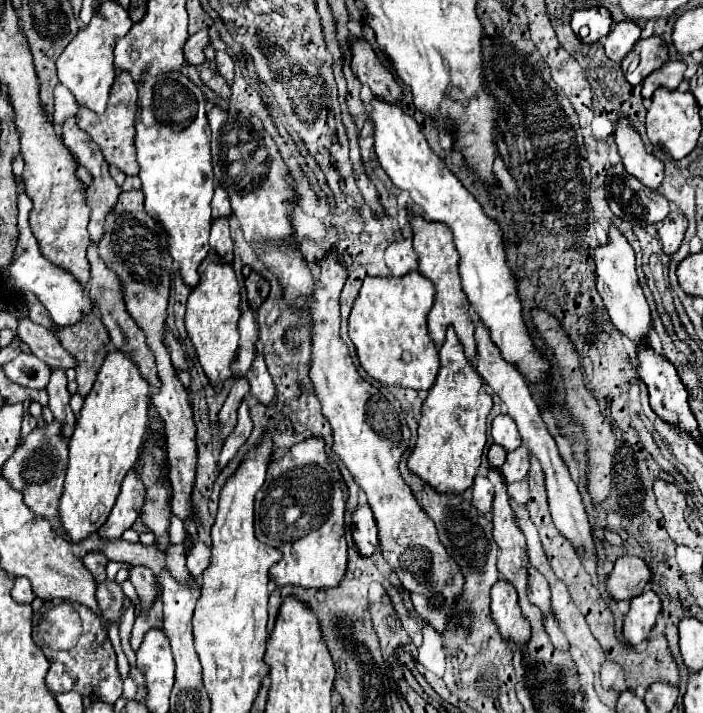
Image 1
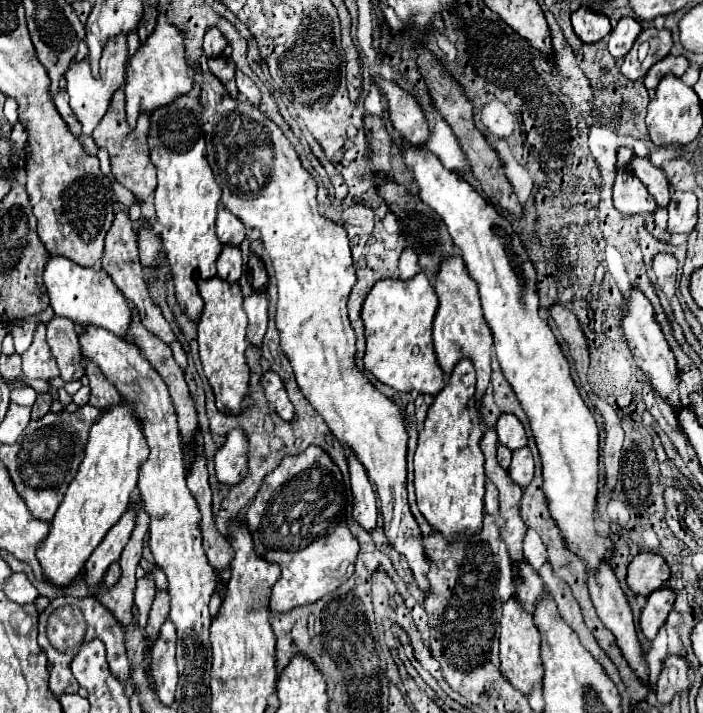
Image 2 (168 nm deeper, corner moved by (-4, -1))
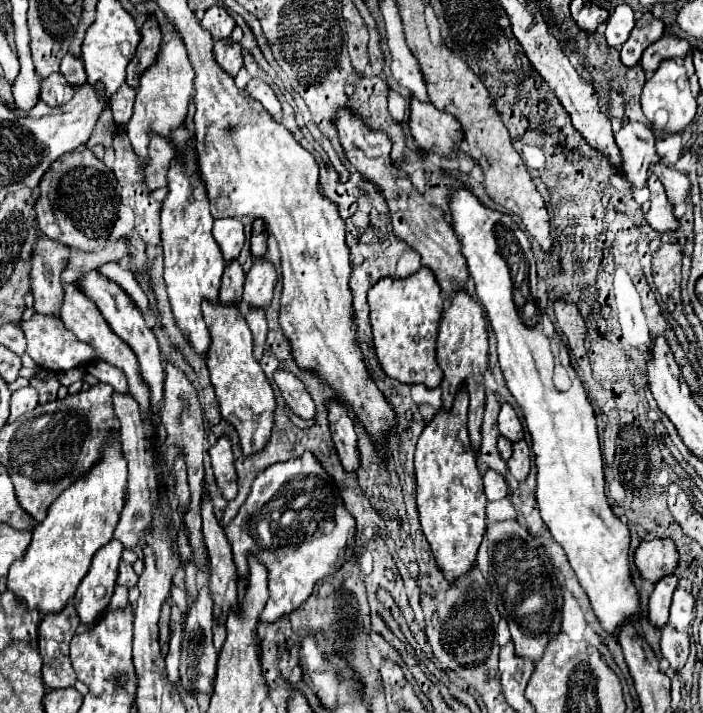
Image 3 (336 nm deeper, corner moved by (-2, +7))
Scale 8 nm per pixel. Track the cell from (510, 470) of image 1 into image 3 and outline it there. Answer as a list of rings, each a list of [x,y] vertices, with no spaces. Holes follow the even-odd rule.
[[[524,439],[514,443],[514,453],[508,461],[508,469],[516,481],[526,481],[530,471],[530,449]]]

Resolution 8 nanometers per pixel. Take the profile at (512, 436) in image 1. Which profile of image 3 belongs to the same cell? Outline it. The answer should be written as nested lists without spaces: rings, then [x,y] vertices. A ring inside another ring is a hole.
[[[504,403],[502,409],[500,409],[500,415],[498,415],[498,429],[500,429],[500,433],[502,433],[506,439],[510,439],[512,443],[514,443],[514,441],[520,441],[520,439],[524,437],[522,423],[520,423],[516,411],[514,411],[508,403]]]

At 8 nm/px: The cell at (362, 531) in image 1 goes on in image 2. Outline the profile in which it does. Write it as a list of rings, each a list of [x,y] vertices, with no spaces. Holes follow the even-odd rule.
[[[350,453],[346,461],[350,469],[350,483],[352,483],[352,495],[354,495],[354,519],[362,527],[372,531],[372,527],[376,525],[376,517],[378,517],[376,495],[372,491],[364,465],[360,465],[356,455]]]

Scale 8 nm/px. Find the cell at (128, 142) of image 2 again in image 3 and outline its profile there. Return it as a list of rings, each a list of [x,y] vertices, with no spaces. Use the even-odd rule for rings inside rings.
[[[150,133],[148,159],[140,159],[142,161],[142,181],[146,181],[148,189],[166,187],[166,171],[174,155],[176,155],[174,147],[164,137]]]

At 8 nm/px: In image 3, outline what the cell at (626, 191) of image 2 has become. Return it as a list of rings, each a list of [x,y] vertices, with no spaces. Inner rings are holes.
[[[626,123],[614,133],[614,139],[620,149],[622,171],[628,183],[636,189],[642,189],[646,185],[650,165],[660,161],[654,149],[652,129],[642,123]]]

